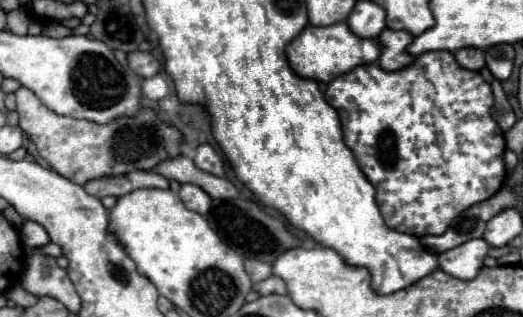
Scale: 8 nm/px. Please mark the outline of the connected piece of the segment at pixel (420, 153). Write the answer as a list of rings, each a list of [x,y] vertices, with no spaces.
[[[425,52],[417,60],[395,72],[385,72],[379,64],[357,66],[355,70],[329,82],[325,100],[337,110],[343,126],[343,140],[353,152],[359,168],[375,186],[375,200],[393,230],[425,236],[443,234],[447,226],[467,208],[493,196],[505,180],[505,138],[491,116],[493,92],[479,72],[461,68],[451,52]]]

